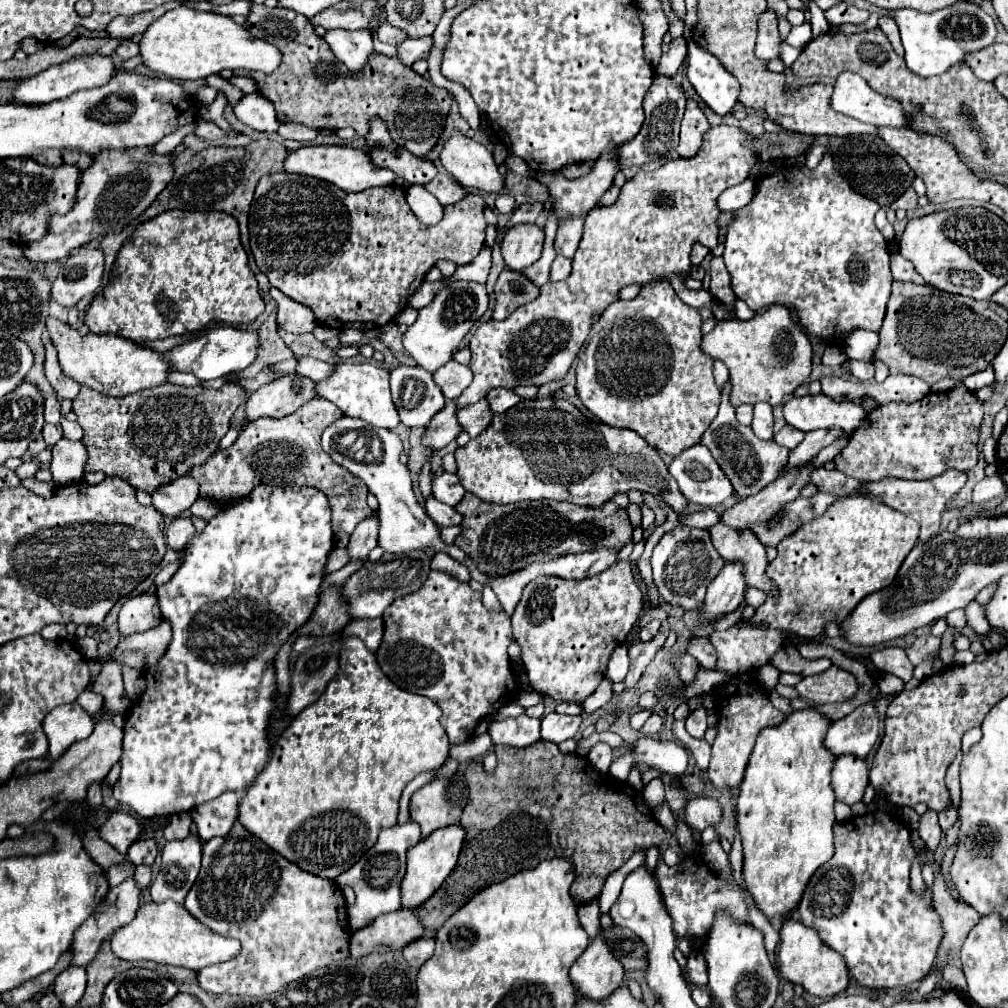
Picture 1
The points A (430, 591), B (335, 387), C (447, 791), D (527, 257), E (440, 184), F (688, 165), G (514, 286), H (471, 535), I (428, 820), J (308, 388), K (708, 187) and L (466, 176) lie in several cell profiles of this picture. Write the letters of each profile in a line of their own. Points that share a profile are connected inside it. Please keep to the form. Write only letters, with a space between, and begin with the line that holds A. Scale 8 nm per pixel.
A
B
C I
D
E
F K
G
H
J
L

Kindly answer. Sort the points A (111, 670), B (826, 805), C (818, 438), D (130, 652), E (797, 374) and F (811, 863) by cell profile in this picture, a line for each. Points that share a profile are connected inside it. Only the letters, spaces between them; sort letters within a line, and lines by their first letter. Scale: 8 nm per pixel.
A
B F
C
D
E

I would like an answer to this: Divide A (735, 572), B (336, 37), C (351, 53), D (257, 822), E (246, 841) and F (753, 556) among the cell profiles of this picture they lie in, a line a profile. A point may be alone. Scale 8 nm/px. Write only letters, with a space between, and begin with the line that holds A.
A
B C
D
E
F

